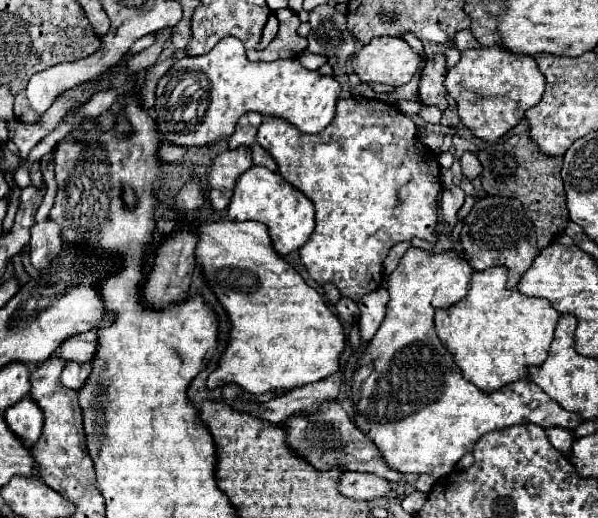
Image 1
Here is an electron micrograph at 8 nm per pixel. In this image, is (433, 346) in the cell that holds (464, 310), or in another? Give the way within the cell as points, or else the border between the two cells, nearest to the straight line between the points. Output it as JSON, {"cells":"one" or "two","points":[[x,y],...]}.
{"cells":"two","points":[[435,315],[434,322],[436,332],[438,333],[438,336],[444,341],[444,344],[447,346],[447,349],[450,349],[450,354],[453,354]]}

